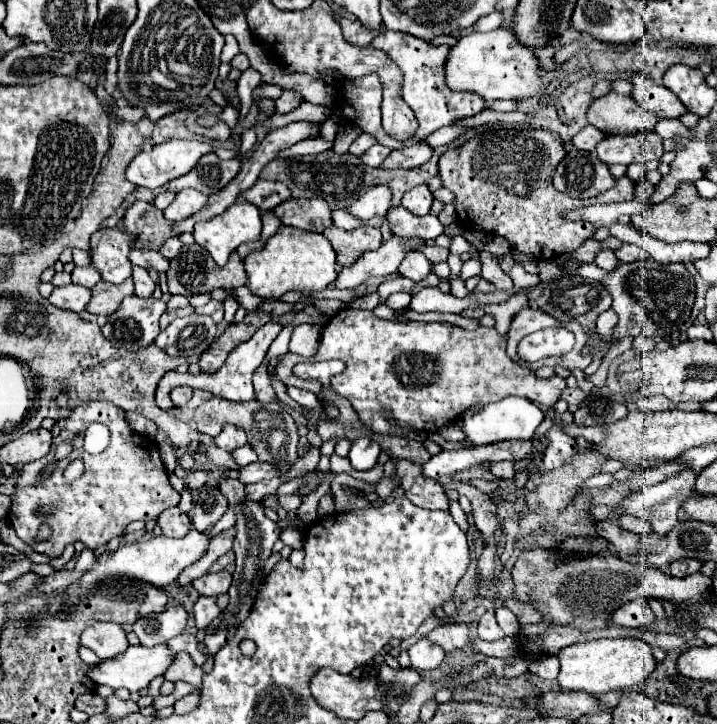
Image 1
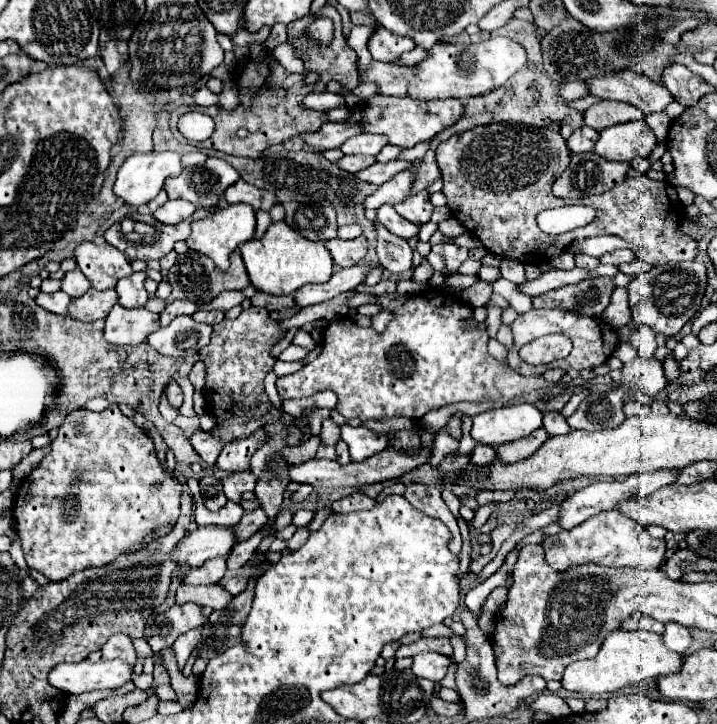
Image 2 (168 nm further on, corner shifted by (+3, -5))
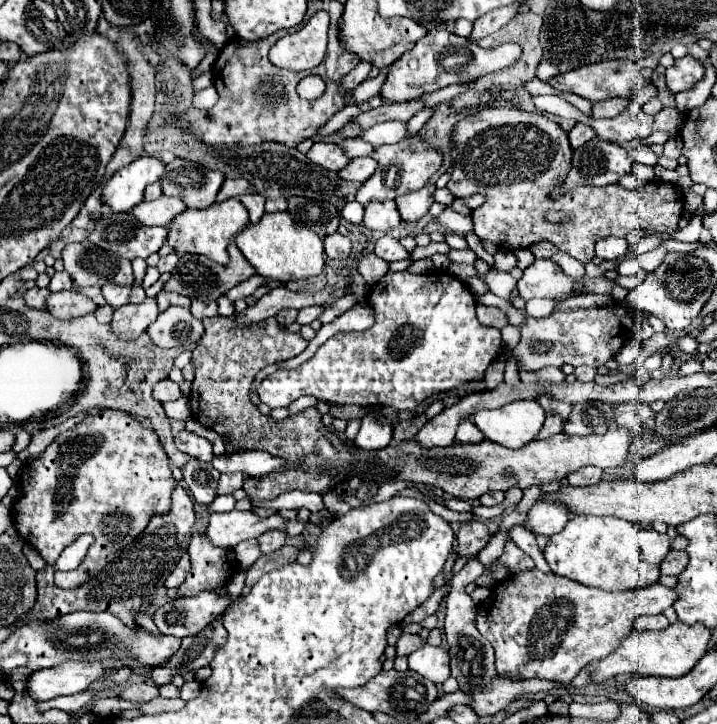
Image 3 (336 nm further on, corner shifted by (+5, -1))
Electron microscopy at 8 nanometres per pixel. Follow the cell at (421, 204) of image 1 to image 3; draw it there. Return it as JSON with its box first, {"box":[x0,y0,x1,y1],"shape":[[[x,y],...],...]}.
{"box":[395,185,435,221],"shape":[[[425,185],[419,191],[399,195],[395,199],[395,203],[397,203],[401,219],[403,221],[419,221],[421,217],[425,217],[433,203],[433,193],[435,193],[435,185]]]}

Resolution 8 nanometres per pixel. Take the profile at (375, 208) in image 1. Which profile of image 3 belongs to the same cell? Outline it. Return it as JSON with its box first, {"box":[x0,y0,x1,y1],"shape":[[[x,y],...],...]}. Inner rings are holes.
{"box":[357,135,443,205],"shape":[[[419,135],[403,139],[403,141],[393,143],[393,145],[375,147],[371,157],[377,161],[377,171],[357,191],[357,201],[361,205],[367,205],[367,201],[395,199],[403,193],[411,193],[415,189],[421,189],[427,185],[431,175],[443,165],[443,155],[439,151],[435,151],[431,145],[427,145],[427,141],[423,141]],[[413,185],[417,185],[417,187],[413,187]]]}

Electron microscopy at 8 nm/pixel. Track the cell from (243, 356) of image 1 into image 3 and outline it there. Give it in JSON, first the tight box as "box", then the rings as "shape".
{"box":[163,397,191,421],"shape":[[[181,397],[181,399],[173,401],[173,403],[167,403],[167,405],[163,405],[163,409],[165,409],[167,417],[171,417],[171,419],[181,419],[181,421],[185,421],[185,419],[191,417],[187,397]]]}

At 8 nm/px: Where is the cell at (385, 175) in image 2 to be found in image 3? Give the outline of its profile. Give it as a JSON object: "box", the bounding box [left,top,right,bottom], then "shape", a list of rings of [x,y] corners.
{"box":[337,157,375,181],"shape":[[[355,157],[351,159],[337,175],[345,181],[367,181],[371,177],[371,173],[375,173],[375,161],[371,157]]]}

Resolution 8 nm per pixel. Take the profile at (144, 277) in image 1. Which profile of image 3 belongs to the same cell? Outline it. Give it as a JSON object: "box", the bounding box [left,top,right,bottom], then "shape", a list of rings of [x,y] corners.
{"box":[101,283,131,309],"shape":[[[111,283],[101,287],[101,293],[103,293],[105,301],[115,309],[129,301],[129,291],[131,291],[131,287],[119,287],[119,285],[111,285]]]}

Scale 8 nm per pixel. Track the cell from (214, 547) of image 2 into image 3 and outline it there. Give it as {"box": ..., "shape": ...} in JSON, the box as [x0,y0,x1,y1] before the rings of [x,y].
{"box":[207,511,285,547],"shape":[[[227,511],[227,513],[213,513],[207,537],[215,547],[235,547],[241,541],[257,539],[267,531],[283,531],[285,519],[279,513],[271,513],[269,517],[261,519],[253,511]]]}

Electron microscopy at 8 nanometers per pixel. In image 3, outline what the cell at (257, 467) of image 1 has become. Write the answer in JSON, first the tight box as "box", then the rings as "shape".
{"box":[217,473,243,495],"shape":[[[223,473],[217,481],[217,495],[231,495],[233,491],[241,489],[243,475],[241,473]]]}

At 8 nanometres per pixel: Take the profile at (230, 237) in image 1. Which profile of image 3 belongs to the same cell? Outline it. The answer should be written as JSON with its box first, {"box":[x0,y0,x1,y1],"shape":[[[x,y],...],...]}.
{"box":[167,199,249,265],"shape":[[[227,199],[223,203],[215,203],[215,205],[207,207],[203,211],[187,209],[183,213],[179,213],[179,217],[175,217],[173,221],[167,223],[167,229],[169,229],[167,245],[175,253],[197,253],[197,255],[205,255],[205,257],[225,265],[229,261],[227,245],[247,223],[249,223],[249,213],[239,199]]]}

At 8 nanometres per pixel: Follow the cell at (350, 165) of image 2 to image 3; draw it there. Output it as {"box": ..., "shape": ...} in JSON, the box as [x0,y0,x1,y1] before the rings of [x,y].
{"box":[307,143,351,171],"shape":[[[315,143],[307,157],[317,163],[319,167],[325,167],[325,169],[331,169],[331,171],[339,171],[343,169],[343,165],[347,165],[351,159],[343,153],[343,149],[337,145],[337,143]]]}

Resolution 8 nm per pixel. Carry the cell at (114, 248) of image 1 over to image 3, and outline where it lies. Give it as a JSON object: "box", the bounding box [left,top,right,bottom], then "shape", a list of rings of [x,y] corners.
{"box":[61,243,133,285],"shape":[[[69,243],[61,255],[65,263],[65,271],[73,277],[77,285],[97,285],[105,283],[115,285],[131,285],[133,271],[131,261],[121,259],[115,253],[107,253],[95,245]]]}

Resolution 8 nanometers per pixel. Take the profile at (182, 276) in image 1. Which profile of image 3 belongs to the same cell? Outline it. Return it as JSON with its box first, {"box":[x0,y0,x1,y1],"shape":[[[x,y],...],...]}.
{"box":[163,243,257,301],"shape":[[[235,243],[229,245],[229,257],[231,261],[227,265],[219,265],[203,255],[181,255],[179,257],[179,265],[171,271],[171,279],[165,283],[163,289],[171,289],[177,293],[183,293],[189,299],[201,299],[201,301],[215,301],[221,295],[225,295],[231,287],[239,285],[241,281],[253,277],[257,271],[253,269],[253,265],[243,257],[243,253],[237,249]]]}

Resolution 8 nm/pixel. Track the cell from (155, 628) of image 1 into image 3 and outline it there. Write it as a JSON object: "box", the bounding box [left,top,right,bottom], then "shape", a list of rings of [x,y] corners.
{"box":[153,591,231,637],"shape":[[[203,591],[195,597],[179,597],[165,603],[155,611],[153,621],[163,635],[187,637],[199,633],[211,621],[223,615],[229,603],[231,603],[229,593]]]}

